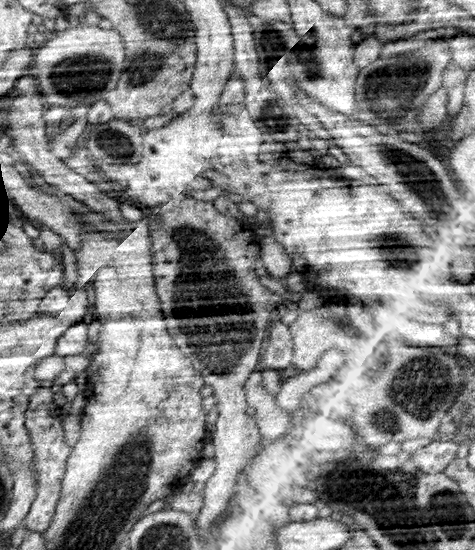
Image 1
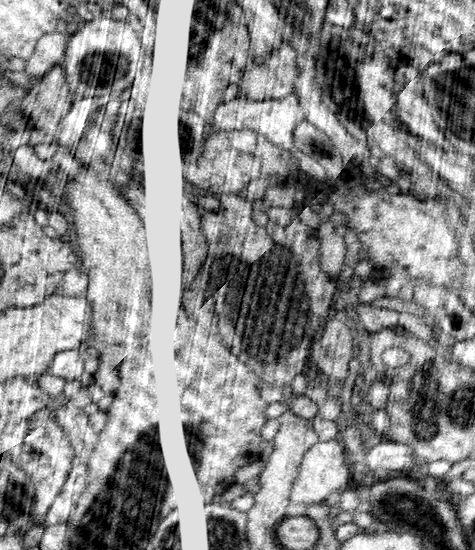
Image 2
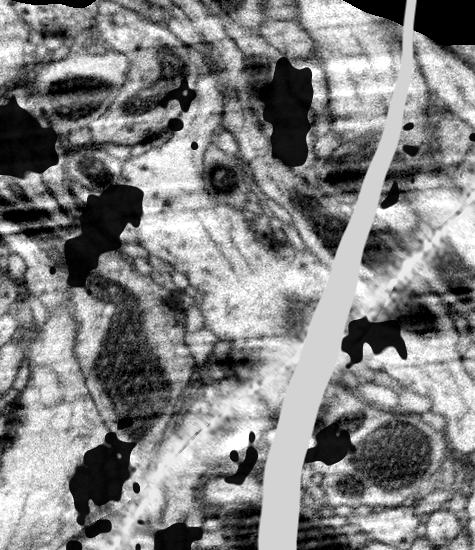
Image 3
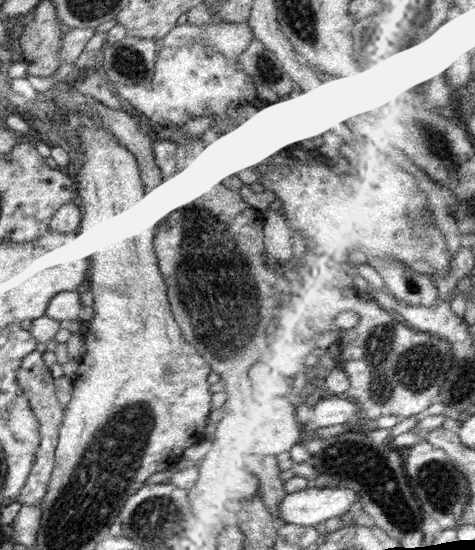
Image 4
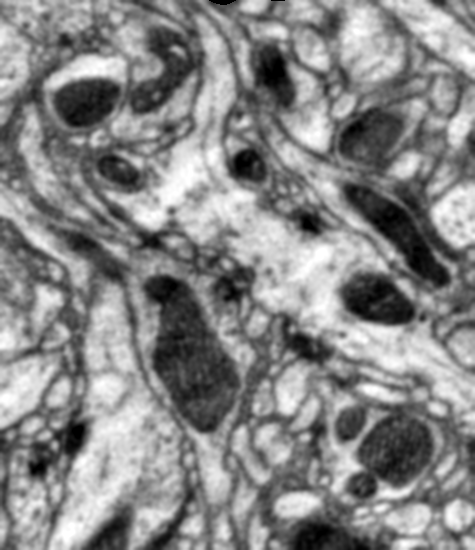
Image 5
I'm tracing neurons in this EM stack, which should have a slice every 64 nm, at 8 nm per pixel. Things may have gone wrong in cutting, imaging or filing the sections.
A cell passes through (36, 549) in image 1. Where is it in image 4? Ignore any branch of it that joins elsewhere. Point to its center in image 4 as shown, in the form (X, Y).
(28, 523)

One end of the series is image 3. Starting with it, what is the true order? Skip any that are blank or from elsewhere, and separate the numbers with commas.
3, 5, 1, 4, 2

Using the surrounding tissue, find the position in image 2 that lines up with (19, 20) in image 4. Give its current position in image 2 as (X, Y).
(32, 87)

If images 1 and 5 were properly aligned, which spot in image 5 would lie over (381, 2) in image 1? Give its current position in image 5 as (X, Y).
(359, 52)

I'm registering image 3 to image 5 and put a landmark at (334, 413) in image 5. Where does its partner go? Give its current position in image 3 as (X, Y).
(338, 411)

